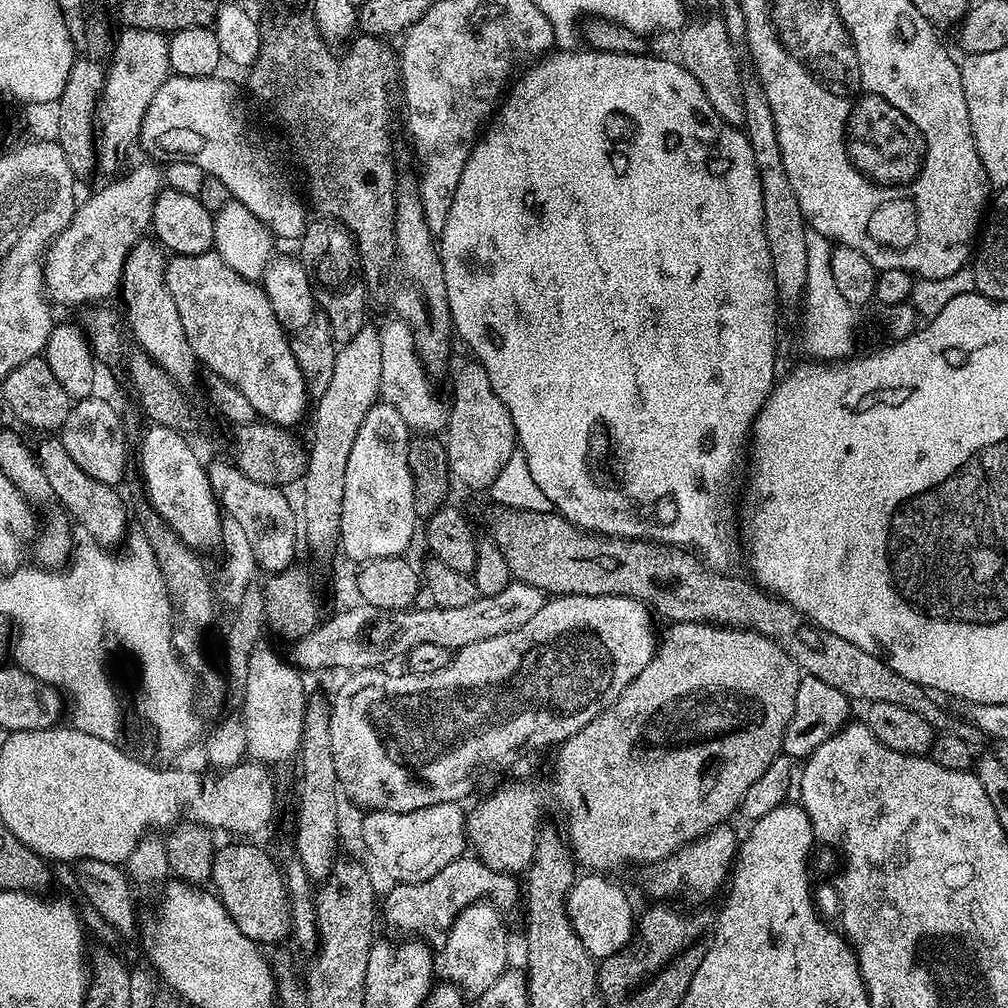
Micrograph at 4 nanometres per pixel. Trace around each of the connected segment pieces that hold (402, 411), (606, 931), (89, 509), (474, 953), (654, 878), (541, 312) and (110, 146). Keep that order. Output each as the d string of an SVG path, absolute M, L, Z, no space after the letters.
M393 318L385 328L379 329L380 333L380 349L382 350L382 370L380 371L380 395L383 403L394 406L394 410L398 410L398 414L402 416L402 422L406 422L406 426L416 434L426 434L422 432L438 432L445 431L445 424L448 421L449 409L446 407L445 401L442 402L436 397L436 392L432 389L429 373L424 371L424 364L418 358L416 347L414 346L414 334L410 330L410 326L402 319Z
M584 874L572 883L564 908L568 912L568 921L574 928L574 934L582 938L582 946L594 958L613 956L627 949L634 938L634 912L628 896L616 884L611 884L602 874Z
M48 434L43 439L40 445L35 445L36 460L50 482L52 496L60 499L61 506L66 510L64 512L88 531L87 539L91 543L109 550L123 545L130 532L128 508L123 498L116 493L117 489L113 485L98 482L98 478L90 478L90 474L86 474L86 470L82 470L78 462L70 458L70 454L66 454L66 446L62 446L55 435Z
M491 902L466 906L454 918L448 931L443 933L444 949L438 952L438 960L444 963L445 981L451 982L468 998L477 998L510 966L508 960L508 932L504 929L501 909Z
M727 823L719 824L717 828L707 832L705 836L699 836L697 840L691 840L686 846L682 846L674 854L670 854L661 860L658 864L653 864L647 869L648 872L644 876L644 888L653 897L656 902L668 902L673 898L671 896L685 896L688 900L708 900L720 887L725 887L726 881L730 876L730 869L736 859L738 851L738 836L736 840L736 832Z
M556 50L556 51L553 51L553 52L552 52L552 53L551 53L551 54L549 54L549 55L547 55L547 56L545 56L545 57L543 57L543 58L541 58L541 59L539 59L539 60L537 60L537 61L536 61L536 63L535 63L535 64L533 64L533 65L531 65L531 67L529 67L529 68L528 68L528 69L527 69L527 71L525 71L525 72L524 72L524 73L523 73L523 75L521 75L521 76L520 76L520 77L519 77L519 79L517 79L517 80L516 80L516 81L515 81L515 83L513 83L513 84L512 84L512 85L511 85L511 87L509 87L509 88L508 88L508 89L507 89L507 92L506 92L506 95L505 95L505 96L504 96L504 97L503 97L503 99L501 99L501 101L500 101L500 103L499 103L499 105L498 105L498 107L497 107L497 109L496 109L496 111L495 111L495 113L494 113L494 115L493 115L493 116L492 116L492 117L491 117L491 120L490 120L490 123L489 123L489 124L488 124L488 125L487 125L487 127L485 127L485 128L484 128L484 129L483 129L483 132L482 132L482 135L481 135L481 136L480 136L480 137L479 137L479 139L477 139L477 142L476 142L476 145L475 145L475 146L473 146L473 147L472 147L472 153L471 153L471 154L470 154L470 156L469 156L469 157L468 157L468 158L466 158L466 166L462 166L462 178L458 178L458 190L454 190L454 202L450 202L450 214L446 214L446 226L445 226L445 227L444 227L444 229L443 229L443 230L441 230L441 231L440 231L440 232L439 232L439 233L438 233L438 247L439 247L439 249L440 249L440 261L441 261L441 262L442 262L442 274L443 274L443 275L444 275L444 281L445 281L445 282L446 282L446 298L447 298L447 299L448 299L448 309L449 309L449 310L450 310L450 314L451 314L451 315L452 315L452 326L453 326L453 329L454 329L454 332L455 332L455 335L456 335L456 336L457 336L457 337L459 337L459 339L460 339L460 336L461 336L461 338L462 338L462 339L464 339L464 344L465 344L465 346L466 346L466 347L468 347L468 348L469 348L469 350L470 350L470 351L472 351L472 352L473 352L473 354L471 354L471 355L472 355L472 356L473 356L473 357L474 357L474 360L475 360L475 361L476 361L476 362L477 362L477 363L479 363L479 364L480 364L480 365L482 365L482 367L484 367L484 368L485 368L485 370L486 370L486 374L488 374L488 375L489 375L489 380L490 380L490 386L492 386L492 387L493 387L493 390L494 390L494 394L496 394L496 395L497 395L497 396L498 396L498 398L500 398L500 399L501 399L501 400L502 400L502 402L503 402L503 403L504 403L504 404L505 404L505 406L506 406L506 410L508 410L508 411L509 411L509 414L510 414L510 418L512 418L512 419L513 419L513 426L514 426L514 430L515 430L515 431L516 431L516 442L517 442L517 445L518 445L518 448L519 448L519 451L520 451L520 452L522 452L522 453L523 453L523 454L524 454L524 456L525 456L525 460L526 460L526 464L527 464L527 466L528 466L528 467L529 467L529 468L530 468L530 475L531 475L531 477L532 477L532 479L533 479L533 480L534 480L534 485L535 485L535 486L537 486L537 487L538 487L538 488L539 488L539 490L542 490L542 492L543 492L543 494L546 494L546 498L548 498L548 499L549 499L549 502L550 502L550 503L551 503L551 504L552 504L552 507L553 507L553 509L555 509L555 511L556 511L556 512L557 512L557 513L559 513L559 515L561 515L561 516L565 516L565 518L567 518L567 520L569 520L569 521L570 521L570 522L571 522L571 524L573 524L573 526L575 526L575 528L582 528L582 529L584 529L584 531L585 531L585 532L594 532L594 533L596 533L596 535L598 535L598 536L606 536L606 537L620 537L620 538L622 538L622 539L628 539L628 540L644 540L644 541L651 541L651 542L655 542L655 543L656 543L656 544L658 544L658 545L663 545L663 546L675 546L675 547L676 547L676 548L677 548L677 549L685 549L685 550L691 550L691 551L692 551L692 552L693 552L693 553L695 553L695 555L696 555L696 556L697 556L697 557L699 557L699 558L700 558L700 560L701 560L701 561L703 561L703 563L704 563L704 564L705 564L705 565L707 565L707 566L708 566L708 568L710 568L710 569L712 569L712 571L714 571L714 572L716 572L716 573L721 573L721 574L724 574L724 573L727 573L727 572L728 572L728 571L729 571L729 570L732 570L732 569L730 569L730 568L732 568L732 567L734 567L734 566L735 566L735 564L736 564L736 563L738 563L738 562L739 562L739 560L740 560L740 563L741 563L741 560L742 560L742 540L741 540L741 537L740 537L740 536L739 536L739 533L738 533L738 522L737 522L737 519L736 519L736 522L735 522L735 520L734 520L734 504L733 504L733 502L732 502L732 499L734 499L734 498L735 498L735 496L736 496L736 499L737 499L737 496L738 496L738 494L737 494L737 491L736 491L736 494L735 494L735 492L734 492L734 480L735 480L735 478L736 478L736 474L737 474L737 473L738 473L738 472L739 472L739 470L740 470L740 463L742 463L742 462L743 462L743 460L744 460L744 463L745 463L745 460L746 460L746 449L747 449L747 448L748 448L748 447L749 447L749 444L750 444L750 433L751 433L751 431L752 431L752 424L753 424L753 423L754 423L754 422L755 422L755 420L756 420L756 416L757 416L757 414L759 414L759 413L760 413L760 410L761 410L761 408L762 408L762 406L763 406L763 405L764 405L764 403L765 403L765 402L766 402L766 398L767 398L767 397L768 397L768 395L770 395L770 394L771 394L771 392L772 392L772 389L773 389L773 387L774 387L774 385L775 385L775 383L776 383L776 381L777 381L777 379L778 379L778 371L777 371L777 372L776 372L776 312L777 312L777 313L778 313L778 301L777 301L777 298L776 298L776 283L775 283L775 282L774 282L774 270L773 270L773 269L772 269L772 263L771 263L771 262L770 262L770 246L766 246L766 230L765 230L765 229L764 229L764 219L763 219L763 218L762 218L762 182L761 182L761 181L760 181L760 171L759 171L759 170L758 170L758 166L754 166L754 150L750 150L750 142L749 142L749 141L748 141L748 140L747 140L747 139L746 139L746 137L744 137L744 134L743 134L743 131L741 131L741 129L740 129L740 128L739 128L739 127L737 127L737 125L734 125L734 124L727 124L727 122L725 122L725 121L724 121L724 119L722 119L722 117L720 117L720 116L719 116L719 115L718 115L718 114L717 114L717 113L716 113L716 111L715 111L715 110L714 110L714 106L710 106L710 98L706 98L706 94L705 94L705 93L704 93L704 91L703 91L703 90L702 90L702 86L698 86L698 78L694 78L694 74L690 74L690 70L686 70L686 69L685 69L685 68L684 68L684 65L683 65L683 64L681 64L681 63L679 63L679 62L677 62L677 61L676 61L676 60L675 60L675 59L672 59L672 60L673 60L673 61L672 61L672 60L663 60L663 58L662 58L662 57L660 57L660 56L650 56L650 54L643 54L643 55L632 55L632 54L630 54L630 53L606 53L606 52L598 52L598 51L595 51L595 50L585 50L585 51L586 51L586 52L580 52L580 51L581 51L581 50Z
M130 27L122 32L112 52L112 65L106 68L104 93L98 109L98 164L108 172L114 171L128 147L139 141L146 110L150 110L158 86L162 86L172 72L165 33Z

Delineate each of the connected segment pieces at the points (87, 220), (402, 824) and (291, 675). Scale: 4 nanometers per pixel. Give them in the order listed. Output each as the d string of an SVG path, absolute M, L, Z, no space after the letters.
M144 162L137 168L132 168L121 180L100 188L88 201L81 203L72 216L70 226L62 230L56 239L48 245L46 255L43 257L44 287L47 295L57 305L80 304L79 306L92 306L97 302L104 302L107 296L117 295L124 279L124 267L128 251L134 247L136 241L149 231L152 222L152 211L156 196L162 191L162 172L152 162Z
M459 803L439 804L438 806L426 806L422 810L413 812L373 812L371 810L363 813L360 821L362 838L364 839L364 852L372 855L372 860L389 876L389 881L402 884L413 884L414 882L426 882L442 866L454 862L459 856L466 852L466 833L464 821L466 819L465 809Z
M256 647L249 660L242 719L247 755L269 766L297 759L304 733L304 680L301 669L291 659L279 656L272 648Z

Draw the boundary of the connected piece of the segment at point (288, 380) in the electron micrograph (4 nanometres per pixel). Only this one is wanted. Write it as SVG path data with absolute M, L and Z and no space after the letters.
M213 250L211 252L203 252L202 254L173 255L166 263L166 286L170 290L170 298L174 298L174 306L178 306L178 318L182 318L182 330L186 330L186 342L190 342L197 361L207 371L226 378L226 382L230 382L230 386L238 389L250 401L250 406L254 406L257 417L263 418L269 424L296 426L292 424L298 423L303 416L305 419L306 413L310 408L310 397L306 390L306 382L302 378L302 370L292 353L292 341L289 333L285 332L284 327L278 322L278 318L270 306L270 298L265 294L263 287L259 283L242 278L242 274L230 270L230 266L226 266L226 262L222 262L220 255Z

